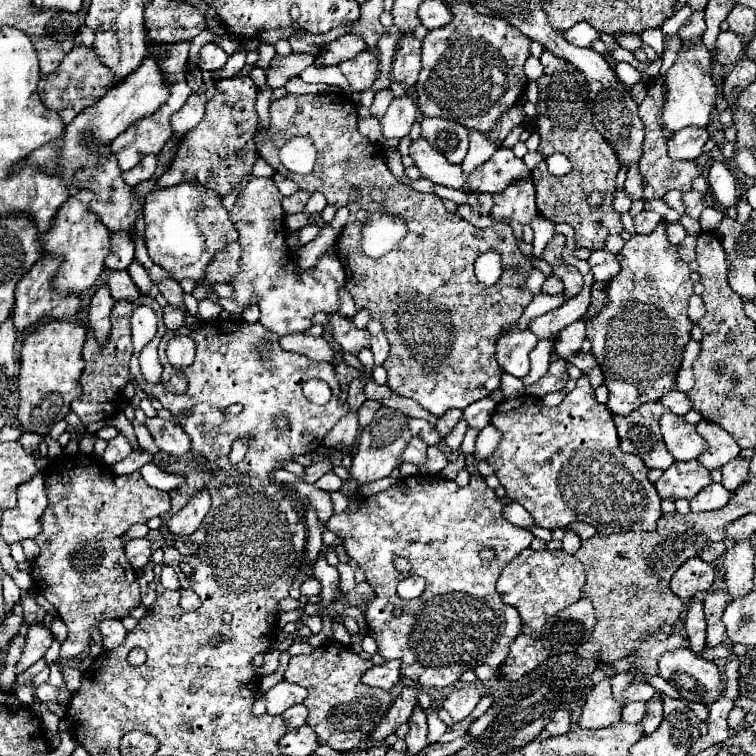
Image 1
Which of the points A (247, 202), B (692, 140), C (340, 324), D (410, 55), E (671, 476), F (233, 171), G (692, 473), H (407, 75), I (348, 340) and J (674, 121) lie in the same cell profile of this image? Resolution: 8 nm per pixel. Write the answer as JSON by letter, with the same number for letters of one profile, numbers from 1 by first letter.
{"A":1,"B":2,"C":3,"D":4,"E":5,"F":6,"G":5,"H":4,"I":3,"J":7}

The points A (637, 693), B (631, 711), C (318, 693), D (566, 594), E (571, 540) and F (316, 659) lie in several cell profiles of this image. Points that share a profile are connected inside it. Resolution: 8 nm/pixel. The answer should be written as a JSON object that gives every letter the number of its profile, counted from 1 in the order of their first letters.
{"A":1,"B":2,"C":3,"D":4,"E":5,"F":3}

